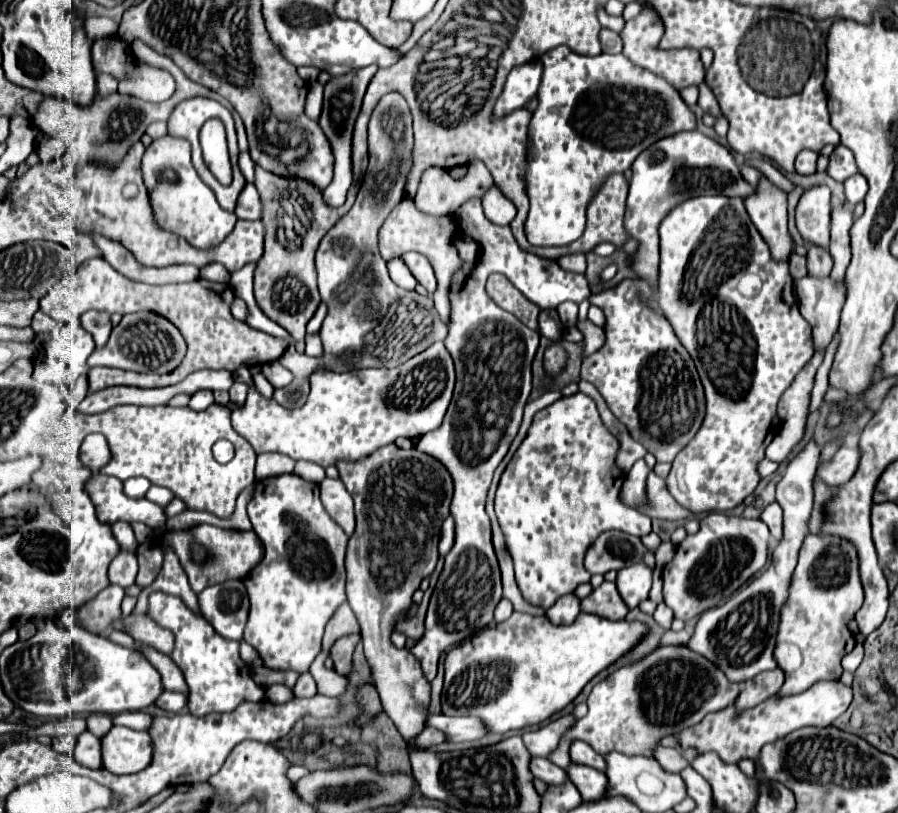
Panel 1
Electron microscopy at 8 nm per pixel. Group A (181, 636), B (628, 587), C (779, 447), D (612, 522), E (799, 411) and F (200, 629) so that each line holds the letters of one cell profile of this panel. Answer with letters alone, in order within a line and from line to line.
A F
B
C E
D

